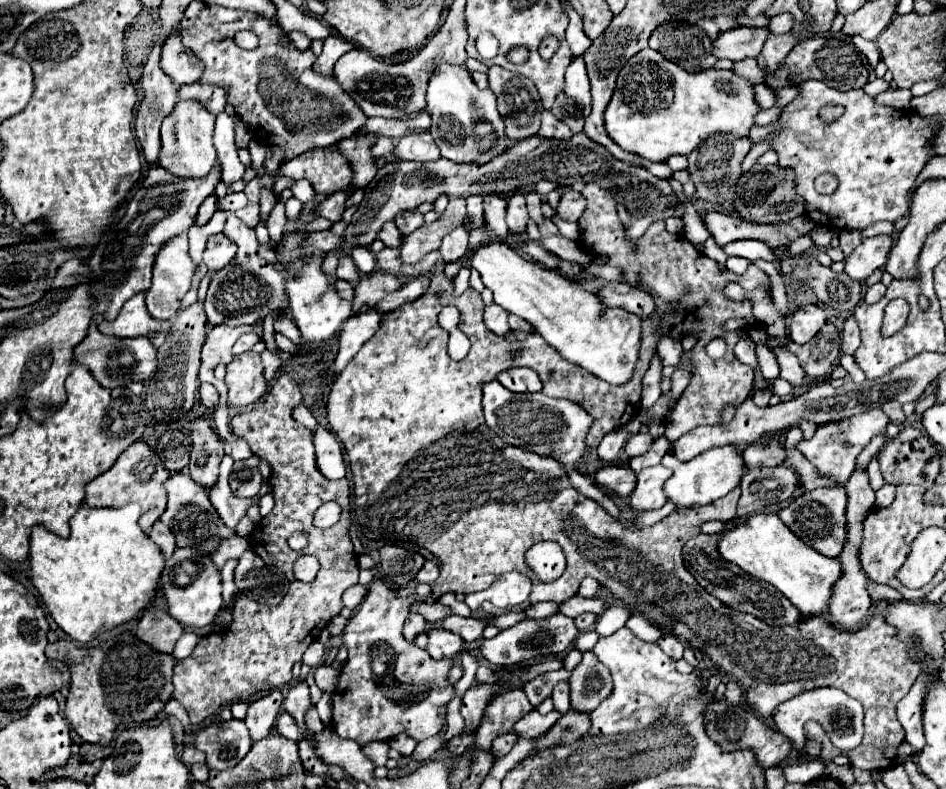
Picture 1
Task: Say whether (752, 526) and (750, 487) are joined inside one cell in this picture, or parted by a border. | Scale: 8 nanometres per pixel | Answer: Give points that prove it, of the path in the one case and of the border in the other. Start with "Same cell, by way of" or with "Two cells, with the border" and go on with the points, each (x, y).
Two cells, with the border (731, 525), (736, 525), (738, 522), (740, 522), (740, 520), (744, 520), (744, 518), (754, 515), (756, 514), (756, 512), (760, 511)

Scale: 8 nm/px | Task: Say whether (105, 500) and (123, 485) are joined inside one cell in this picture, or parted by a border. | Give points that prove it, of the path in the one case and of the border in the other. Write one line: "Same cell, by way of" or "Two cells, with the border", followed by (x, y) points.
Same cell, by way of (111, 489)

